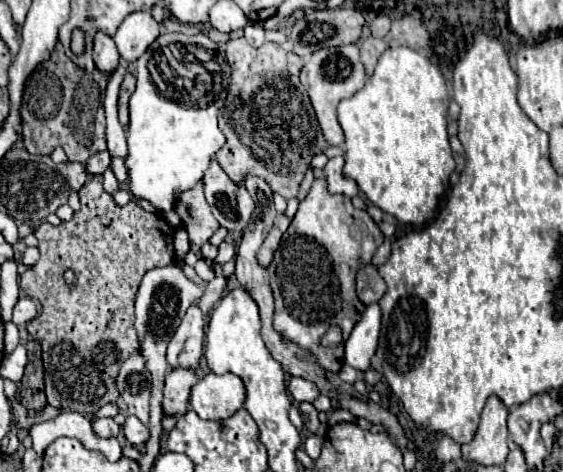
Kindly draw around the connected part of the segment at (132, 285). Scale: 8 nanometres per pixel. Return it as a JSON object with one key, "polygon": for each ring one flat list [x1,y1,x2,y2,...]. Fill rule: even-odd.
{"polygon":[[91,176,91,178,85,182,85,186,79,190,81,208,79,208,79,212,75,212,75,216,73,216,69,222,63,222,63,224,59,224,59,226,51,226,49,222,43,222,41,226,37,226,35,236,37,236,37,240,39,240,41,258,39,258,39,262,33,266,33,270,27,272,27,274,23,274,21,280,19,280,19,286,21,286,31,298,35,298,35,300,41,302,41,314,39,314,35,320,31,320,31,322,27,324,27,330,29,330,29,334,31,334,33,338,37,338,37,340,41,342,41,348,43,348,43,368,45,368,45,394,47,394,47,404,49,404,49,406,55,406,55,408,61,408,61,410,95,412,95,410,99,410,99,408,105,406,105,404,115,404,115,402,117,402,119,392,117,392,117,386,115,386,115,378,117,378,117,374,119,374,123,362,125,362,133,352,139,352,137,332,135,332,135,326,133,326,133,320,135,320,133,302,135,302,135,294,137,294,137,288,139,288,139,284,141,284,141,278,145,276,147,270,153,270,153,268,157,268,157,266,169,266,169,264,175,262,173,230,171,230,171,226,163,220,163,216,161,216,161,214,155,214,155,212,143,210,143,208,137,206,133,200,131,200,127,206,123,206,123,208,115,206,111,194,107,194,107,192,103,190,101,180,103,180,101,176],[67,268,75,270,75,274,77,274,77,286,75,286,71,292,69,292,69,288,67,288,65,282,63,282,63,272,65,272]]}

